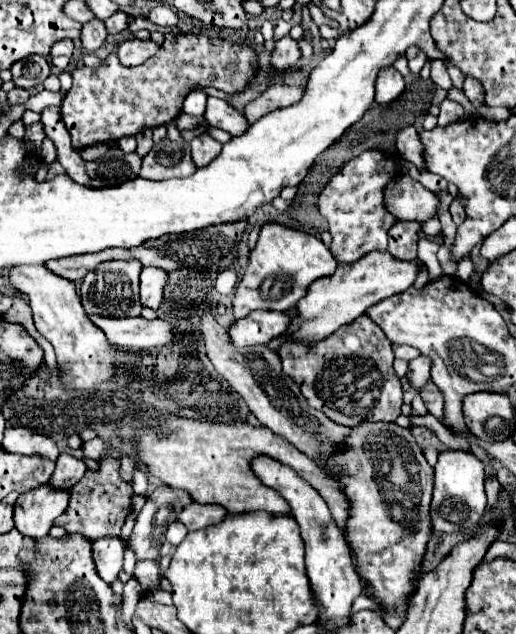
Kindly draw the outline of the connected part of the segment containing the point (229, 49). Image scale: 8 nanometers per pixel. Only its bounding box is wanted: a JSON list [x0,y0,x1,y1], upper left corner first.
[60,33,256,151]

